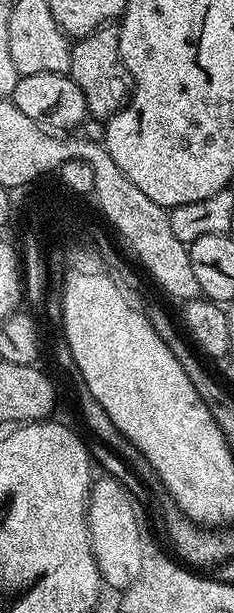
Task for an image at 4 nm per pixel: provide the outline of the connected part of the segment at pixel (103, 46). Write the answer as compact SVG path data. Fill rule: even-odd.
M110 23L96 29L91 35L74 40L71 45L71 63L67 74L83 91L85 107L90 118L108 119L121 112L129 103L131 78L119 51L119 29Z

